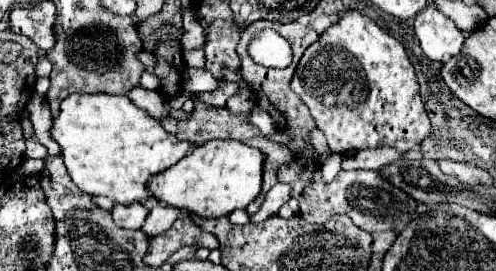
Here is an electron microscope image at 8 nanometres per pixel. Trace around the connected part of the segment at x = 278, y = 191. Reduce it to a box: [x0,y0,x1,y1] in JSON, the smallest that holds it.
[251,184,291,223]

